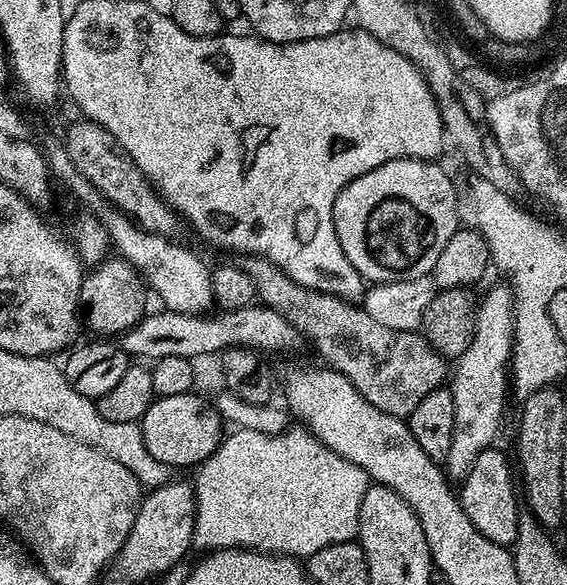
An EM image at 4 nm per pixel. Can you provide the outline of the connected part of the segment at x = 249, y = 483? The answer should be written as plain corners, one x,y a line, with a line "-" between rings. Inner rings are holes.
299,425
275,436
240,429
231,432
220,442
218,449
193,471
193,543
196,548
204,547
202,550
210,553
238,547
273,555
306,557
317,553
317,549
325,549
325,545
349,543
358,536
361,501
369,480
360,467
353,465
353,461
345,461
345,457
333,453
333,449
320,443
316,435

